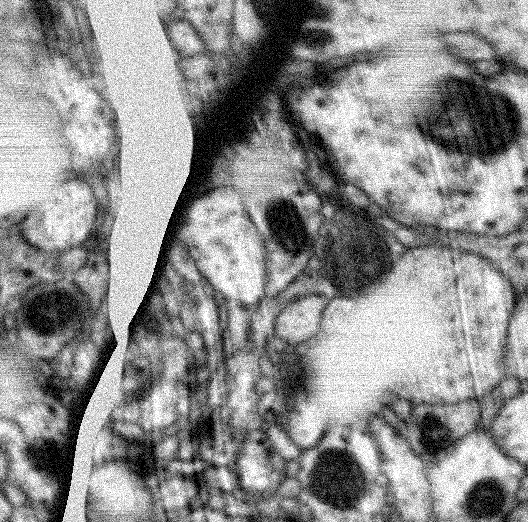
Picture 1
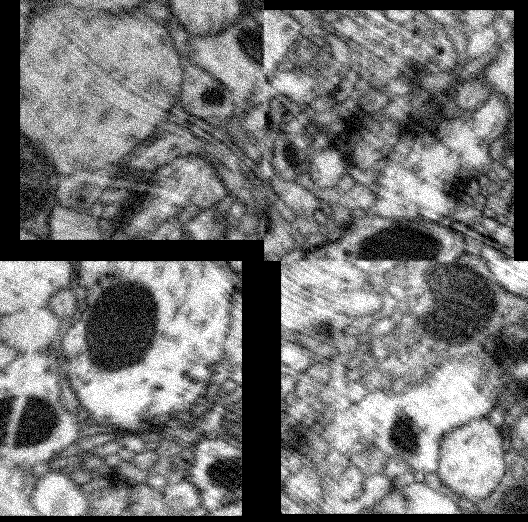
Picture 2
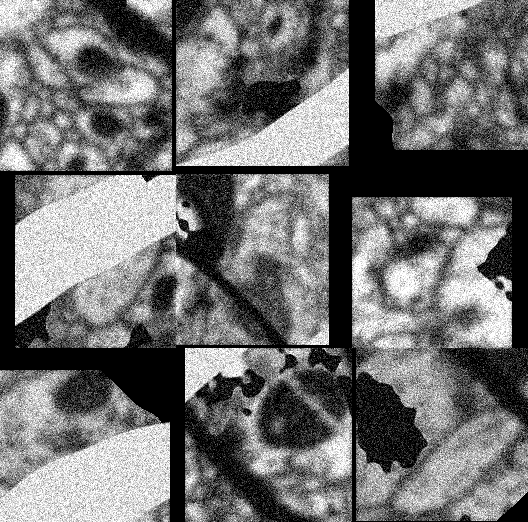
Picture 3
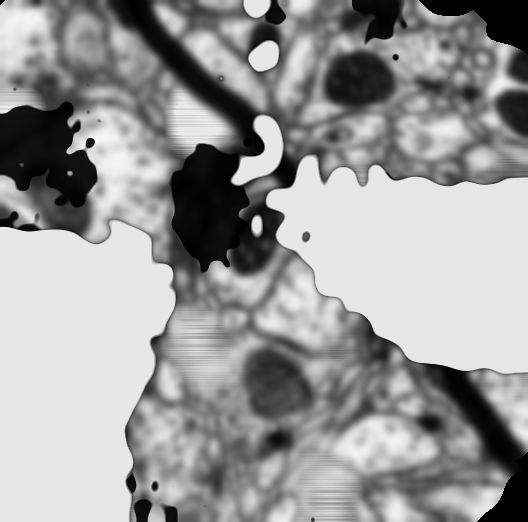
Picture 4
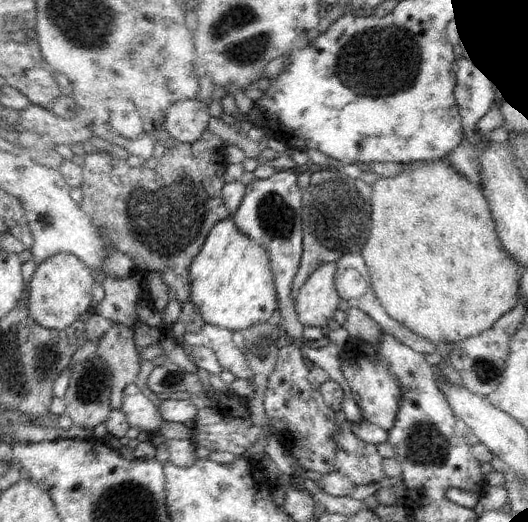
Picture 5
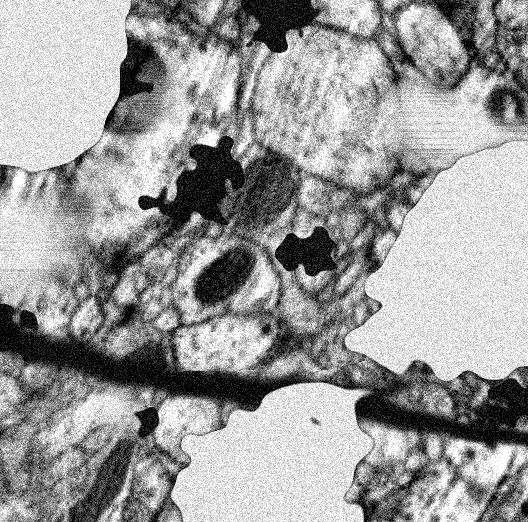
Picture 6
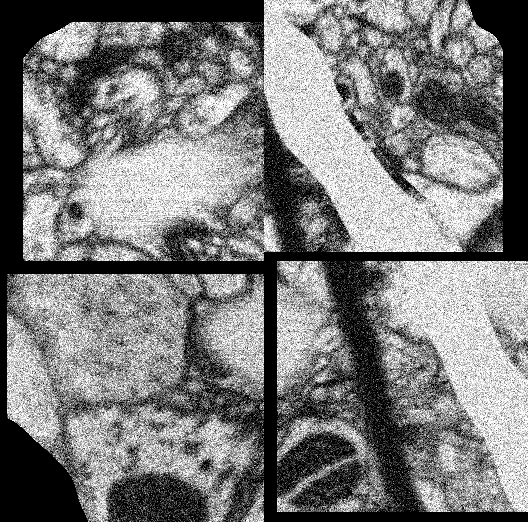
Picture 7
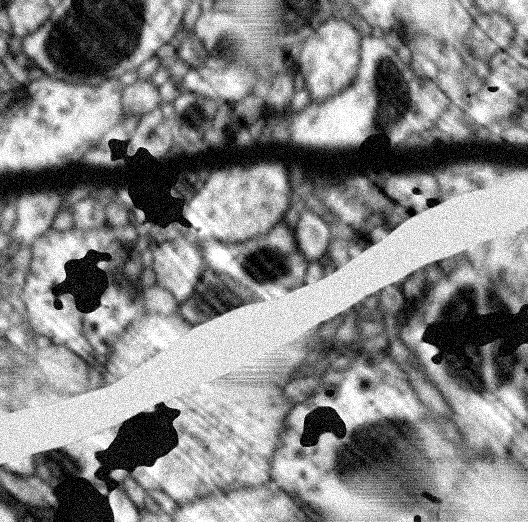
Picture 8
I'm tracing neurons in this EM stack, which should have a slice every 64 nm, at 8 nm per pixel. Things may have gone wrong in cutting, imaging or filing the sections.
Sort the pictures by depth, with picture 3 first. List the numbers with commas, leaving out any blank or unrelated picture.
3, 8, 7, 2, 5, 1, 6, 4

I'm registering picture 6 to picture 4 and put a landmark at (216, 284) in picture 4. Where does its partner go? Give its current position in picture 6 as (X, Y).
(178, 290)

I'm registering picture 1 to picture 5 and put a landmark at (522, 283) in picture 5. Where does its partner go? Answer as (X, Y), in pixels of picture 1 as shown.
(510, 377)

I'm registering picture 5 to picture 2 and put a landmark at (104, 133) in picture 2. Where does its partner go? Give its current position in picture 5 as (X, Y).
(399, 279)

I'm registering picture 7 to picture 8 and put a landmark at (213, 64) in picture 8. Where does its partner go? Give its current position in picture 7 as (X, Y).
(377, 83)

